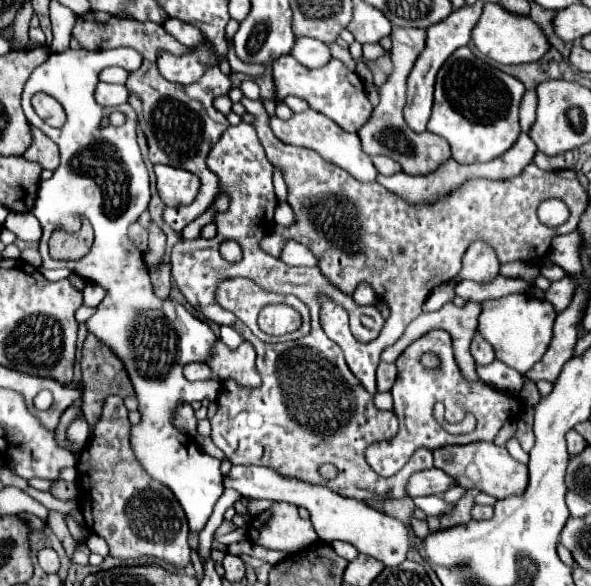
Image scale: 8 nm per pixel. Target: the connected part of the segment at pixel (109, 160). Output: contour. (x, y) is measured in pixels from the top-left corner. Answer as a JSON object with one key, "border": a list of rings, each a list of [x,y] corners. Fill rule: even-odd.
{"border":[[[69,48],[61,54],[51,54],[47,62],[33,70],[23,90],[23,110],[29,124],[39,128],[59,146],[61,164],[53,172],[53,178],[39,184],[39,194],[31,212],[43,228],[39,242],[43,266],[69,268],[81,278],[101,284],[107,290],[107,296],[97,306],[95,316],[87,320],[87,328],[123,360],[133,382],[139,400],[139,412],[143,414],[141,424],[131,428],[135,456],[153,480],[159,480],[171,488],[187,514],[189,528],[201,532],[213,512],[215,502],[223,494],[223,476],[219,472],[221,460],[205,454],[193,438],[187,438],[171,424],[171,418],[179,402],[204,398],[211,402],[217,400],[221,392],[219,382],[187,382],[183,376],[185,364],[193,360],[207,360],[213,344],[217,342],[217,336],[209,324],[191,316],[179,302],[171,298],[155,298],[149,274],[143,270],[143,254],[127,240],[127,228],[137,222],[149,204],[149,174],[143,164],[135,134],[137,116],[129,104],[105,108],[99,106],[93,98],[95,86],[99,82],[97,76],[103,68],[121,66],[132,68],[133,72],[141,66],[141,62],[143,58],[133,48],[111,48],[97,52]],[[35,92],[47,92],[57,102],[63,102],[67,120],[61,128],[47,126],[33,112],[31,98]],[[111,112],[123,112],[127,122],[123,126],[101,126],[103,118],[107,118]],[[81,216],[85,216],[95,230],[91,252],[79,260],[53,260],[47,248],[53,228],[63,226],[65,230],[79,230]]]}

